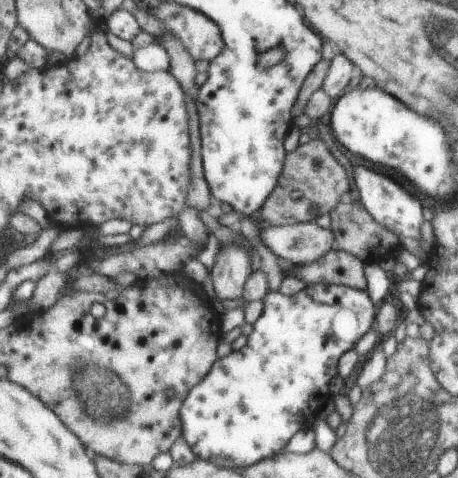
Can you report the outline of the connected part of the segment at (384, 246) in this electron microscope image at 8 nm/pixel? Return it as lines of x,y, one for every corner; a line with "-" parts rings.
356,198
352,202
339,202
330,211
329,217
331,218
329,230
334,236
335,248
356,256
364,264
377,265
377,262
385,258
395,260
399,251
403,250
403,244
399,242
397,236
391,234
387,227
379,226

